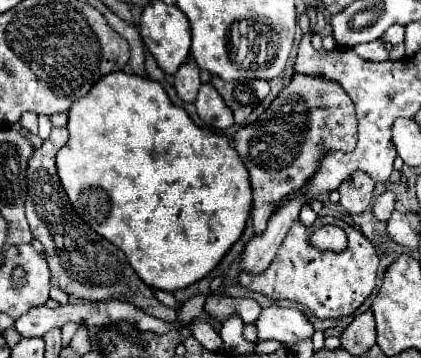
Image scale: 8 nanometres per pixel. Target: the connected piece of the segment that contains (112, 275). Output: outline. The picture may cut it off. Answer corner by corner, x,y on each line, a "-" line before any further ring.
54,127
50,137
44,141
40,149
34,151
32,161
28,163
26,217
30,223
32,235
42,243
42,249
50,267
50,283
78,299
90,299
96,303
106,301
106,299
120,299
120,301
136,305
146,315
172,323
176,317
176,311
164,307
154,297
152,289
136,277
126,255
108,239
100,237
74,211
70,199
64,193
64,187
56,171
56,161
54,161
56,153
66,145
66,141
68,141
68,129

